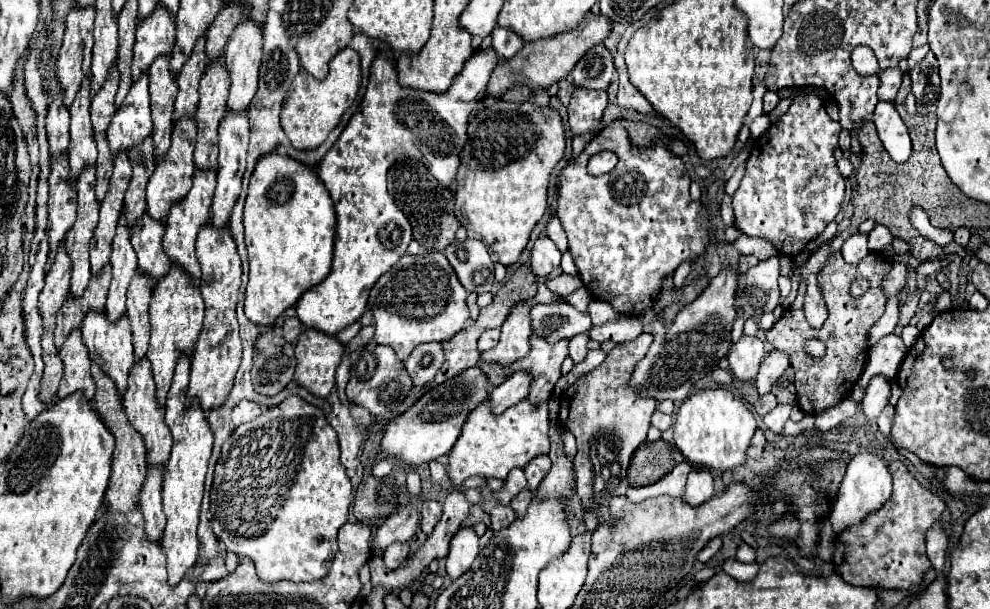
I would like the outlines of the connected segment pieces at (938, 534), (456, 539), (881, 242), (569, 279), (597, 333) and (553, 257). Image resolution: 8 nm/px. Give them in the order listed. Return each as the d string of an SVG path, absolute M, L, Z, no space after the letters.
M934 525L934 529L930 529L930 533L926 535L926 543L928 543L928 557L932 559L932 565L934 565L936 573L940 575L944 569L948 537L944 535L942 529L938 529L938 525Z
M472 527L458 529L450 541L450 551L446 555L446 571L452 579L466 573L478 555L478 535Z
M878 223L868 235L868 249L874 253L880 253L890 241L892 241L892 233L884 225Z
M562 273L556 279L550 279L550 283L548 283L548 289L558 293L558 295L562 295L562 297L572 295L578 287L582 287L580 275L566 275L566 273Z
M636 317L622 319L622 321L610 321L602 327L592 327L590 329L590 337L596 343L602 343L602 341L624 343L624 341L630 341L632 337L636 337L640 333L642 333L642 323Z
M538 239L534 243L534 249L532 249L532 257L530 257L530 267L536 275L550 275L556 267L560 267L560 259L562 259L562 253L560 249L556 247L554 241L550 239Z

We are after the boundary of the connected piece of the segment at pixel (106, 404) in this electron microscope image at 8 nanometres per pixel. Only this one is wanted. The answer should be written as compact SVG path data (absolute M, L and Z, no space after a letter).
M92 361L92 377L96 381L94 407L100 413L100 417L106 421L108 429L112 431L112 435L116 439L116 449L114 449L114 457L112 457L112 475L110 475L110 485L106 489L104 501L112 509L132 509L132 505L138 503L138 485L142 485L142 469L146 469L144 439L132 427L132 423L126 415L126 409L122 405L122 397L118 395L116 383L94 361Z

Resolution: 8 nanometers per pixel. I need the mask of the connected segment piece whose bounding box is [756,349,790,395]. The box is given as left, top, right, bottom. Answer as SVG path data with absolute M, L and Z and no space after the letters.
M776 349L770 351L770 353L764 357L764 361L762 361L762 365L760 365L760 373L758 373L758 377L756 377L756 389L758 389L758 393L760 393L760 395L770 393L772 385L774 385L776 379L786 371L788 365L790 365L790 361L788 361L786 353L776 351Z

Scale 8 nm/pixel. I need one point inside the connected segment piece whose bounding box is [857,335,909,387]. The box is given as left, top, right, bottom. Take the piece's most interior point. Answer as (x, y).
(884, 358)

